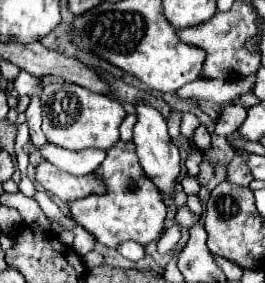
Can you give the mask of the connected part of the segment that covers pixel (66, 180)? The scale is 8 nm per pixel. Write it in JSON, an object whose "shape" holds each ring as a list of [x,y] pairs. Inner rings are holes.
{"shape":[[[46,160],[40,166],[36,166],[36,180],[46,192],[64,202],[74,202],[90,194],[102,194],[106,190],[104,182],[96,174],[72,176],[68,172],[58,170]]]}

